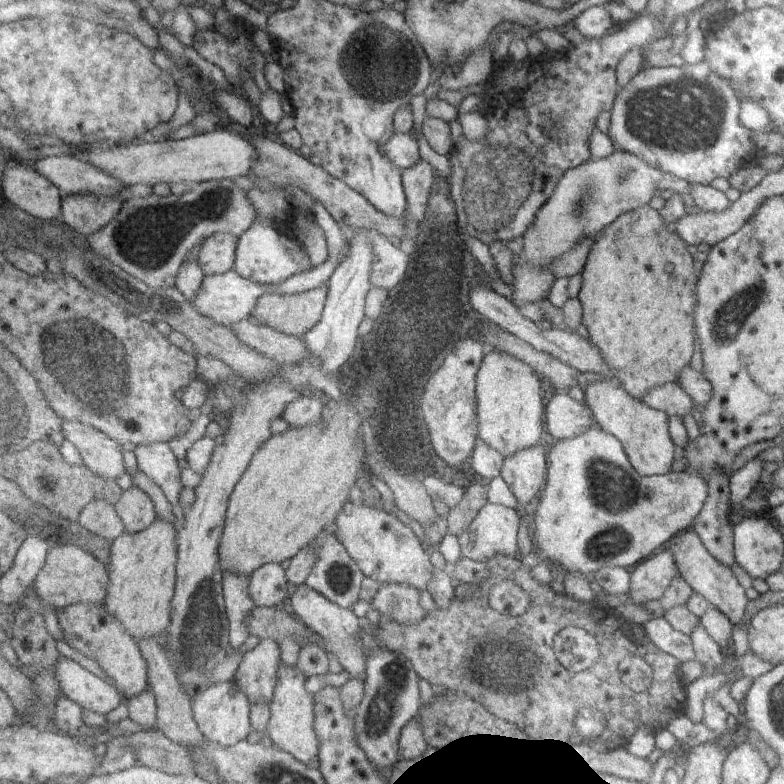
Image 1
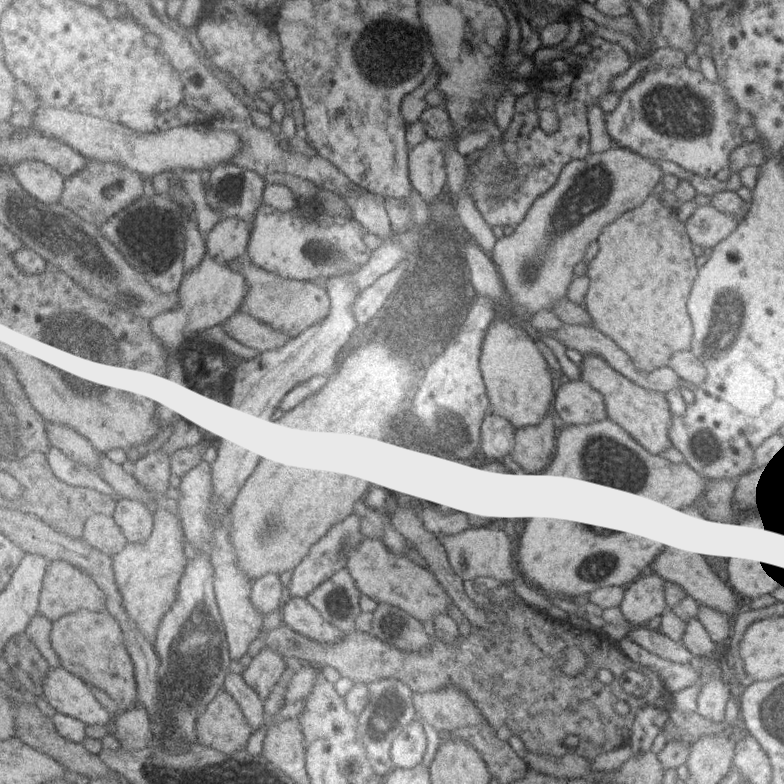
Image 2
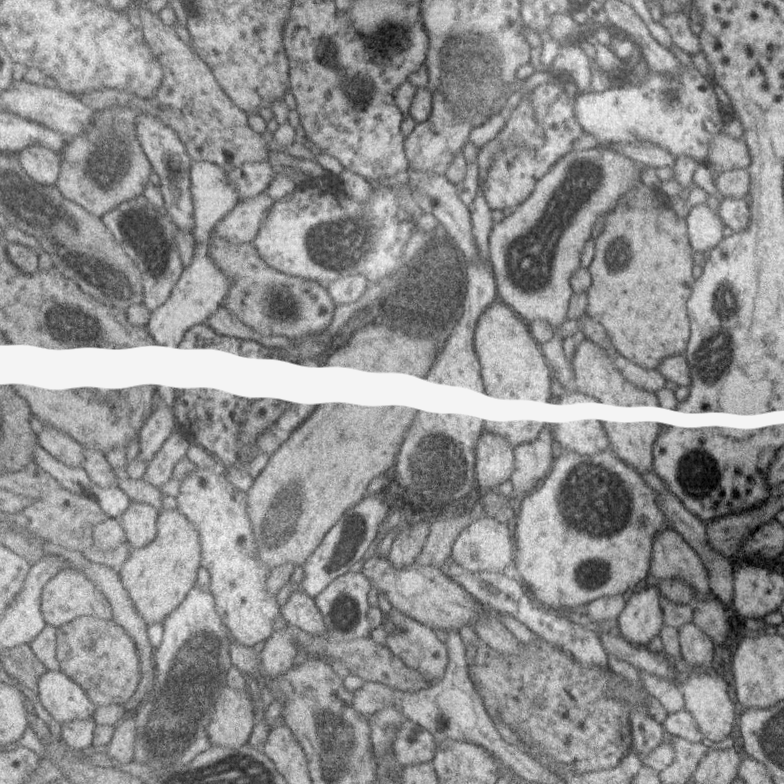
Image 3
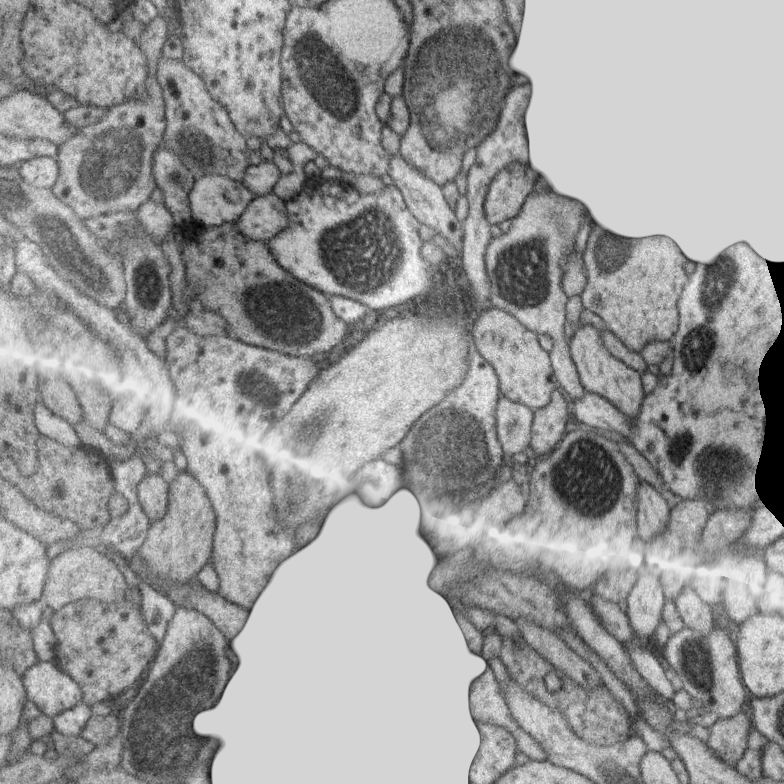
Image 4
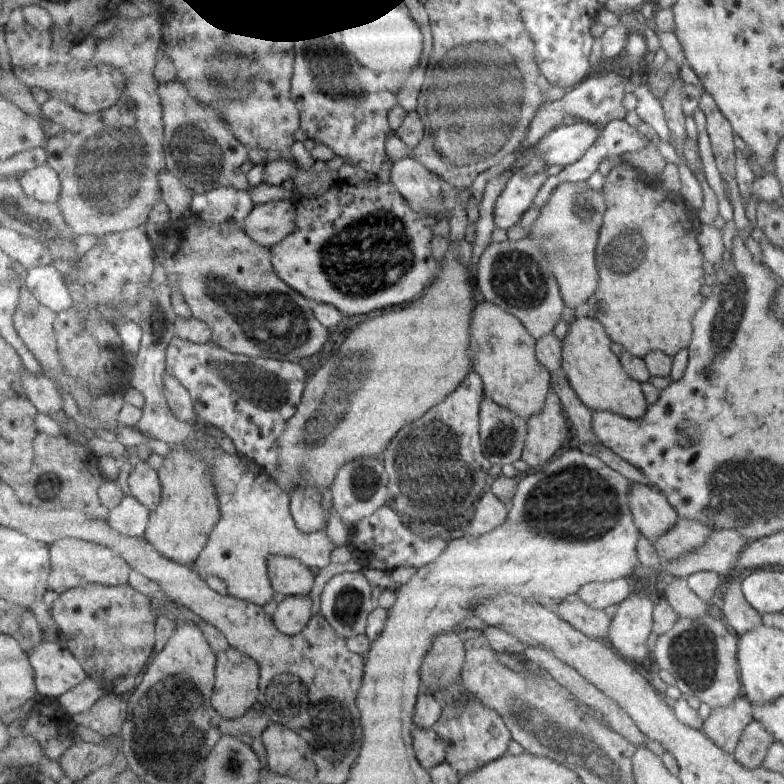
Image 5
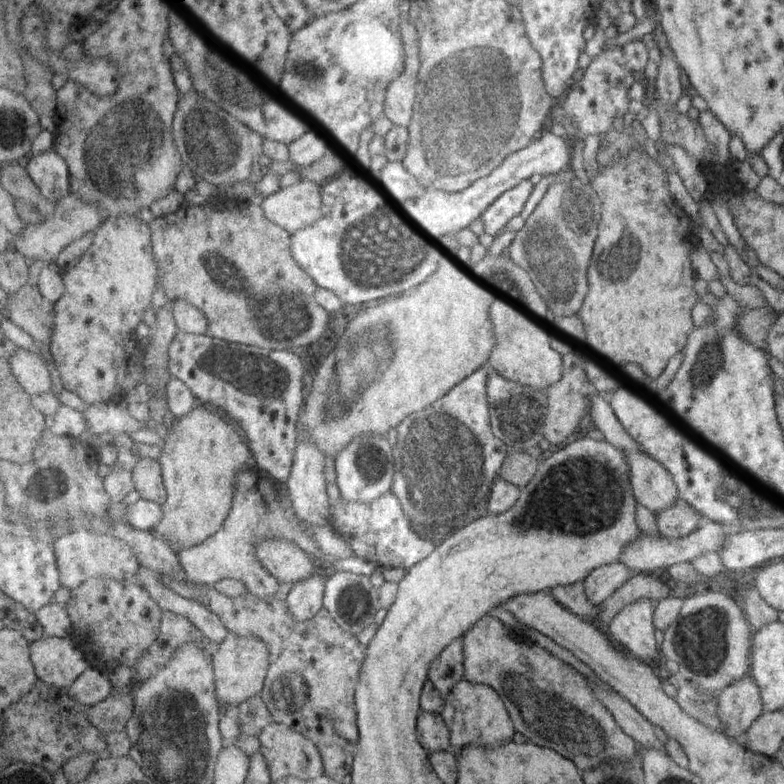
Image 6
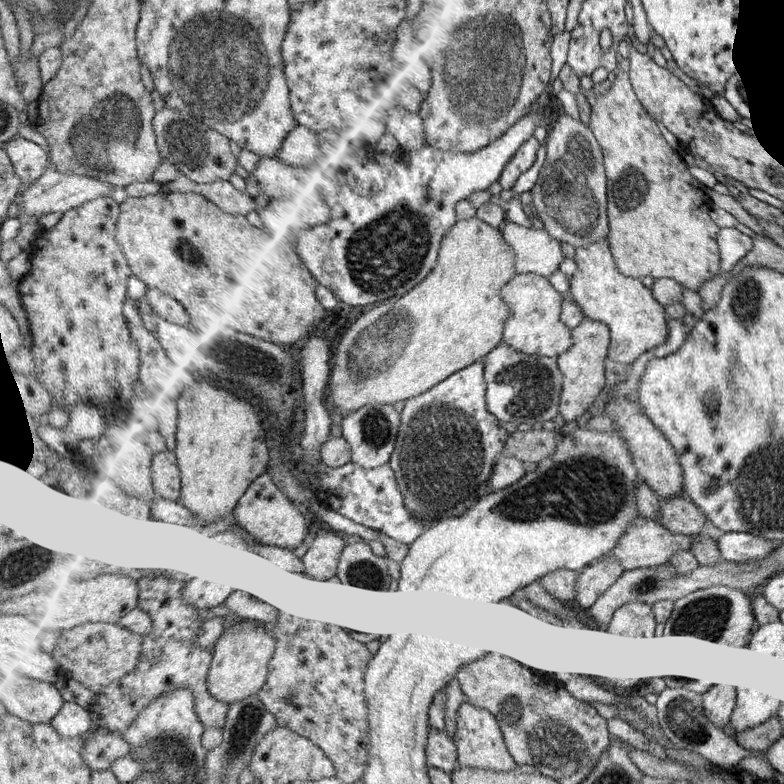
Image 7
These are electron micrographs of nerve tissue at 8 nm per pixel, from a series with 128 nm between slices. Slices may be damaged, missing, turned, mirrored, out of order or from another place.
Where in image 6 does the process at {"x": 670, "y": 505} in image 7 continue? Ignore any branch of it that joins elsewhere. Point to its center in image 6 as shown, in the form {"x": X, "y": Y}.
{"x": 681, "y": 520}

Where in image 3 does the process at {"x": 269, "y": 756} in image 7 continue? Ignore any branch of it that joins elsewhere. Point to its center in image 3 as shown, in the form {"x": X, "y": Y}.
{"x": 283, "y": 747}

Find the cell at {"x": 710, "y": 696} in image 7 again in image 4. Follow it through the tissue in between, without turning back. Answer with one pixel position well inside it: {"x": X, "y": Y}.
{"x": 729, "y": 739}

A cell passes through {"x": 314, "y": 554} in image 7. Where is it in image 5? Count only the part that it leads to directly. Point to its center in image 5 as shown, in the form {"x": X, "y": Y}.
{"x": 293, "y": 614}

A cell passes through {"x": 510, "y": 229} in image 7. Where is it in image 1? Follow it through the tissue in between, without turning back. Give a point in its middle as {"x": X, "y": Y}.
{"x": 591, "y": 197}

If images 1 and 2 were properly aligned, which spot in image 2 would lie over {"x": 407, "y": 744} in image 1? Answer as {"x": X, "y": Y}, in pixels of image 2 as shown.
{"x": 403, "y": 759}

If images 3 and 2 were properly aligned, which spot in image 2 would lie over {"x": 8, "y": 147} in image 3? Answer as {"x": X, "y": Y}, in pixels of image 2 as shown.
{"x": 10, "y": 160}

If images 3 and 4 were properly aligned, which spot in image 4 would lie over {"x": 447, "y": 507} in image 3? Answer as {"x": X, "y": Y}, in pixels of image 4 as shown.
{"x": 469, "y": 478}

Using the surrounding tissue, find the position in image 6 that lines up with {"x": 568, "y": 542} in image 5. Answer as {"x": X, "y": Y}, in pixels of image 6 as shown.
{"x": 581, "y": 527}

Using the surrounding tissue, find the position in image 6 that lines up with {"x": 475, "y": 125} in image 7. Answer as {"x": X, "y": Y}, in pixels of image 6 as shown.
{"x": 457, "y": 166}

